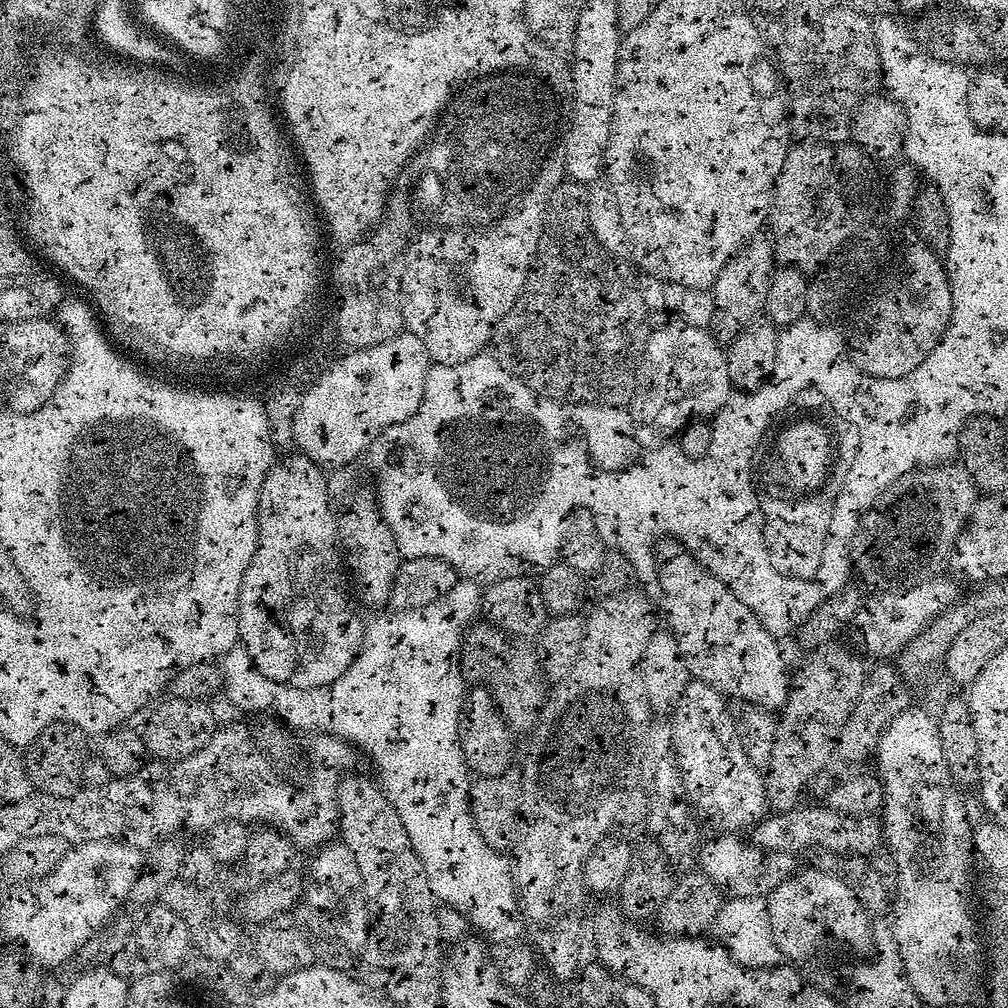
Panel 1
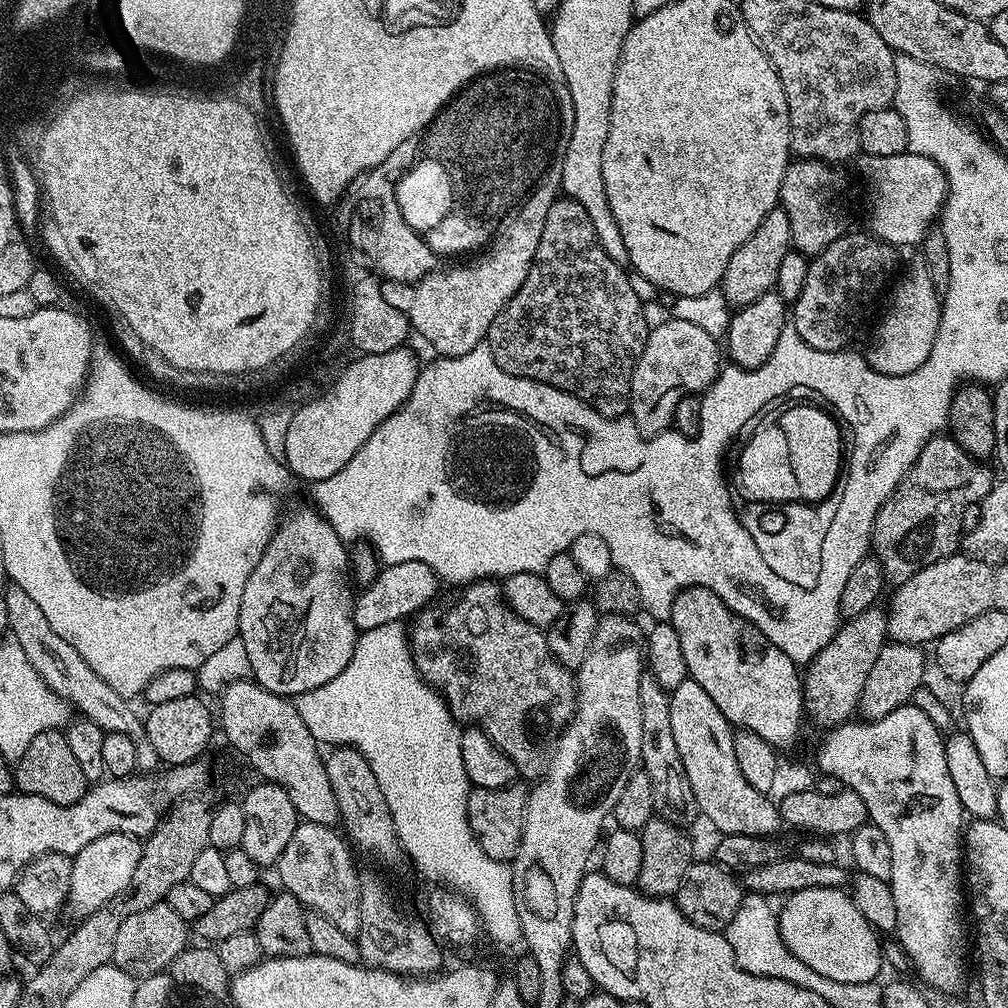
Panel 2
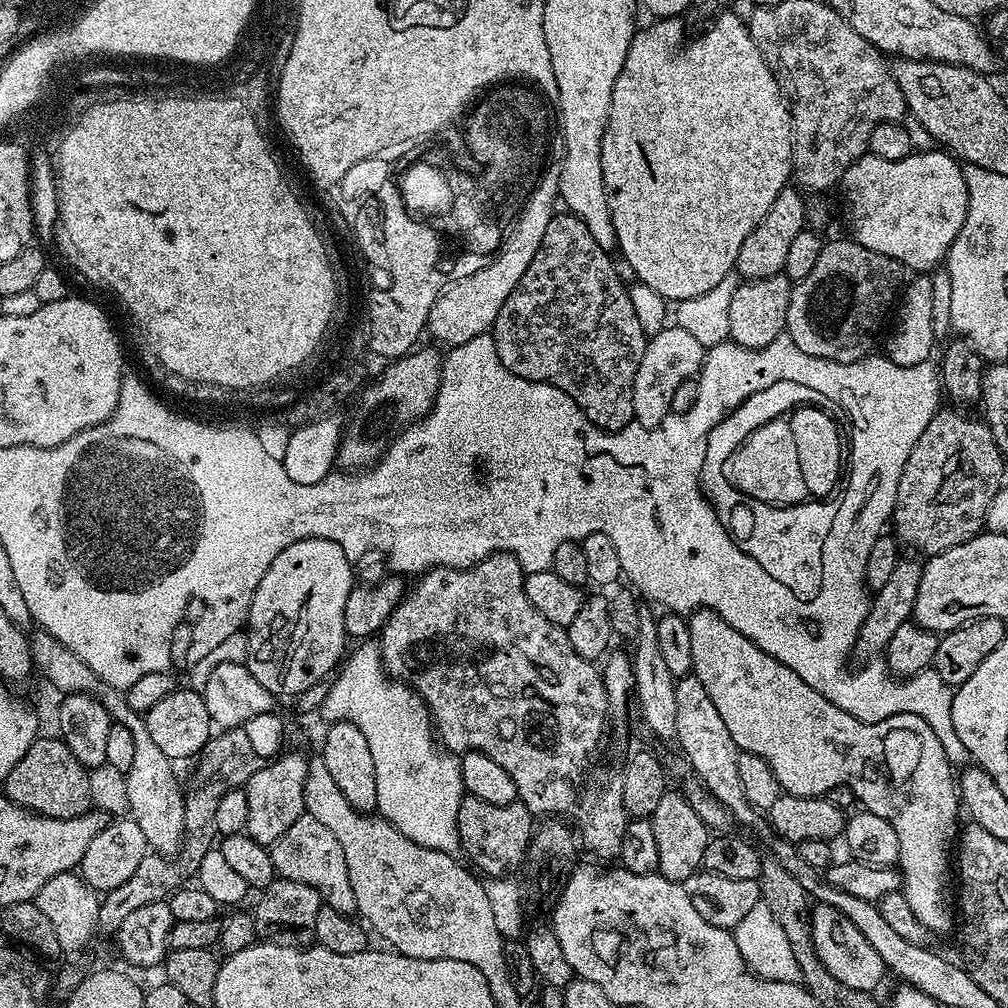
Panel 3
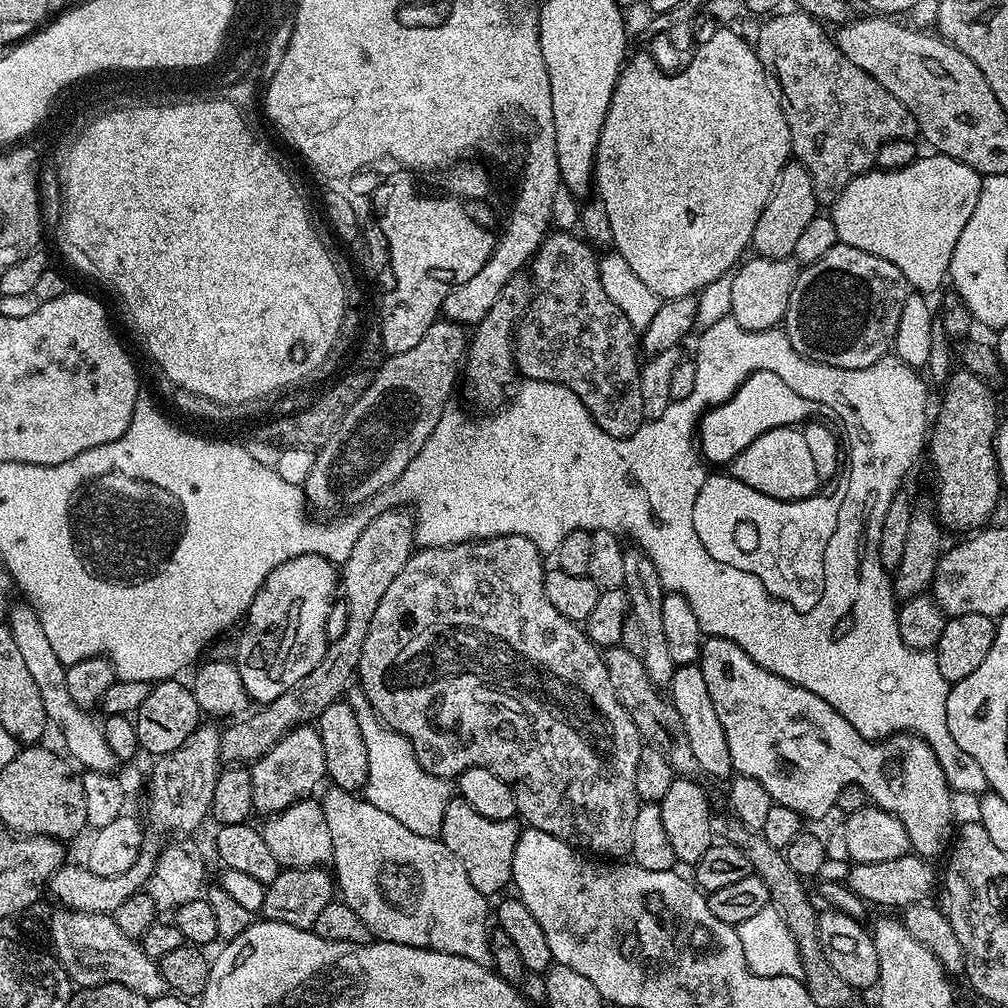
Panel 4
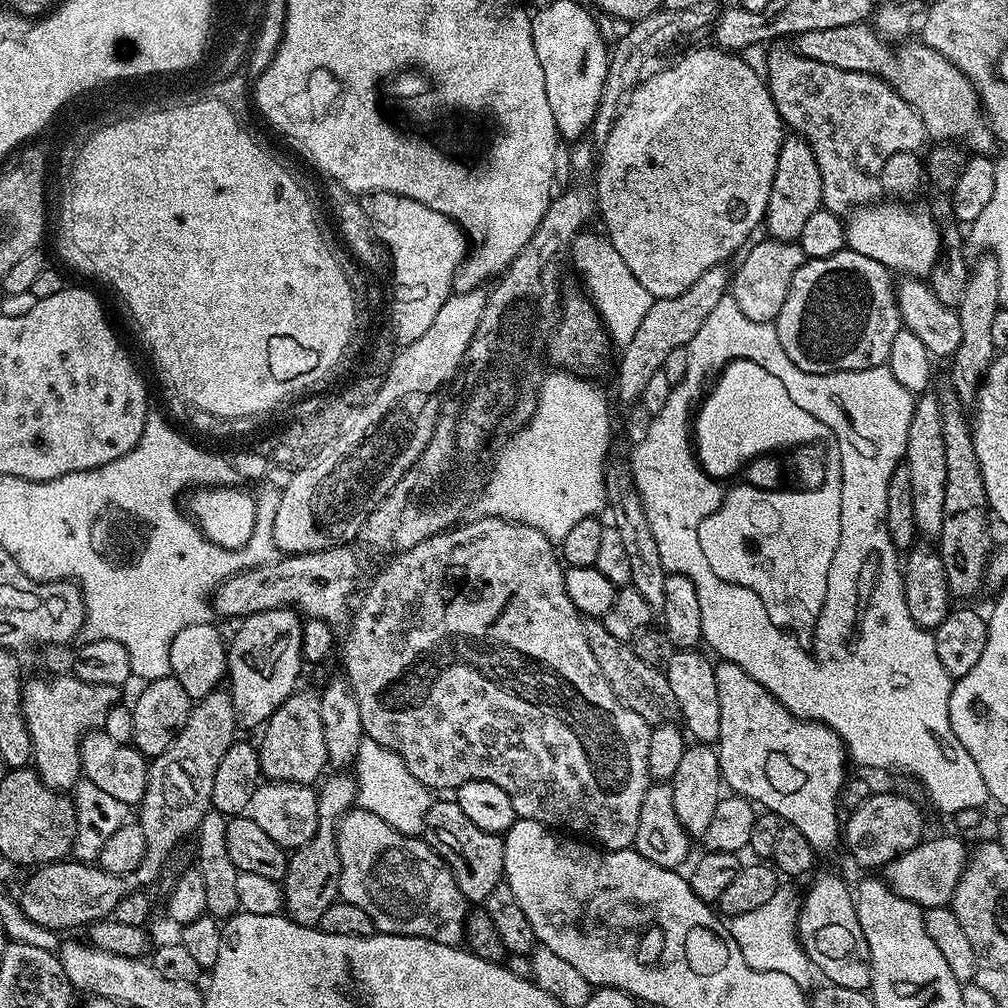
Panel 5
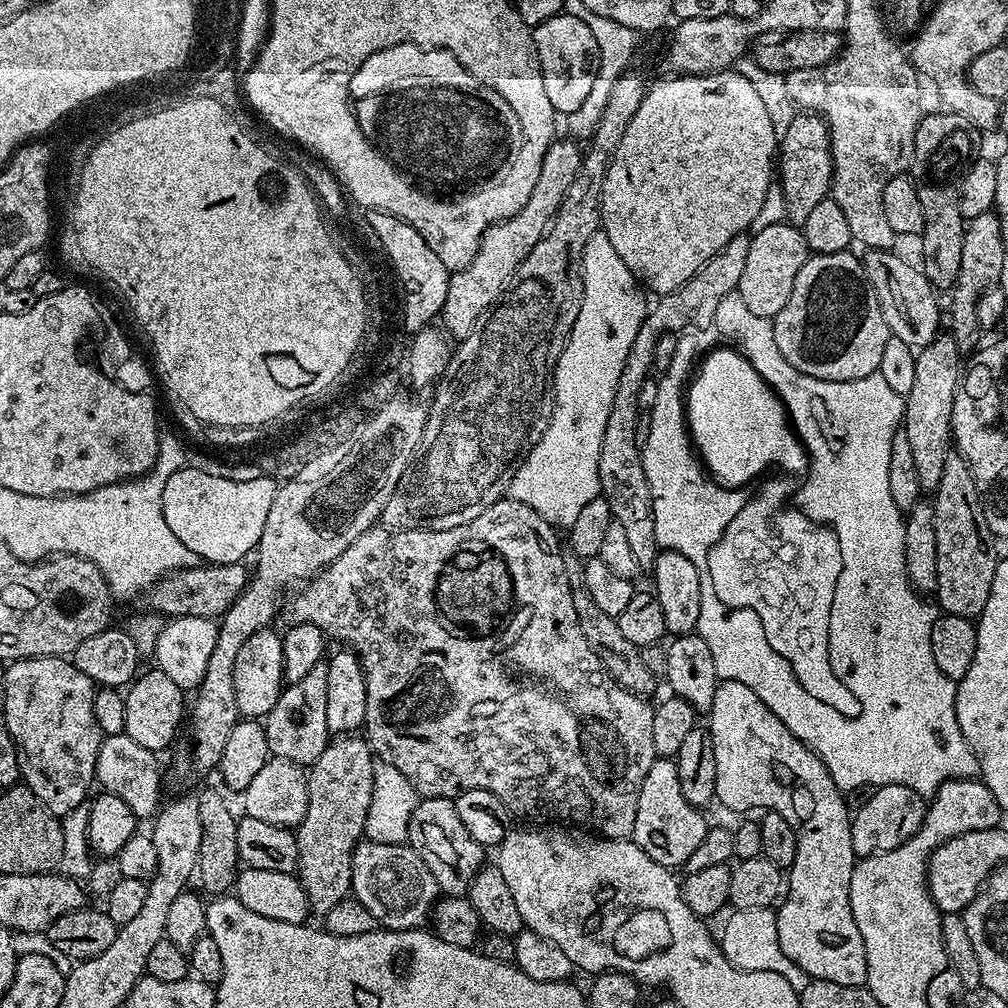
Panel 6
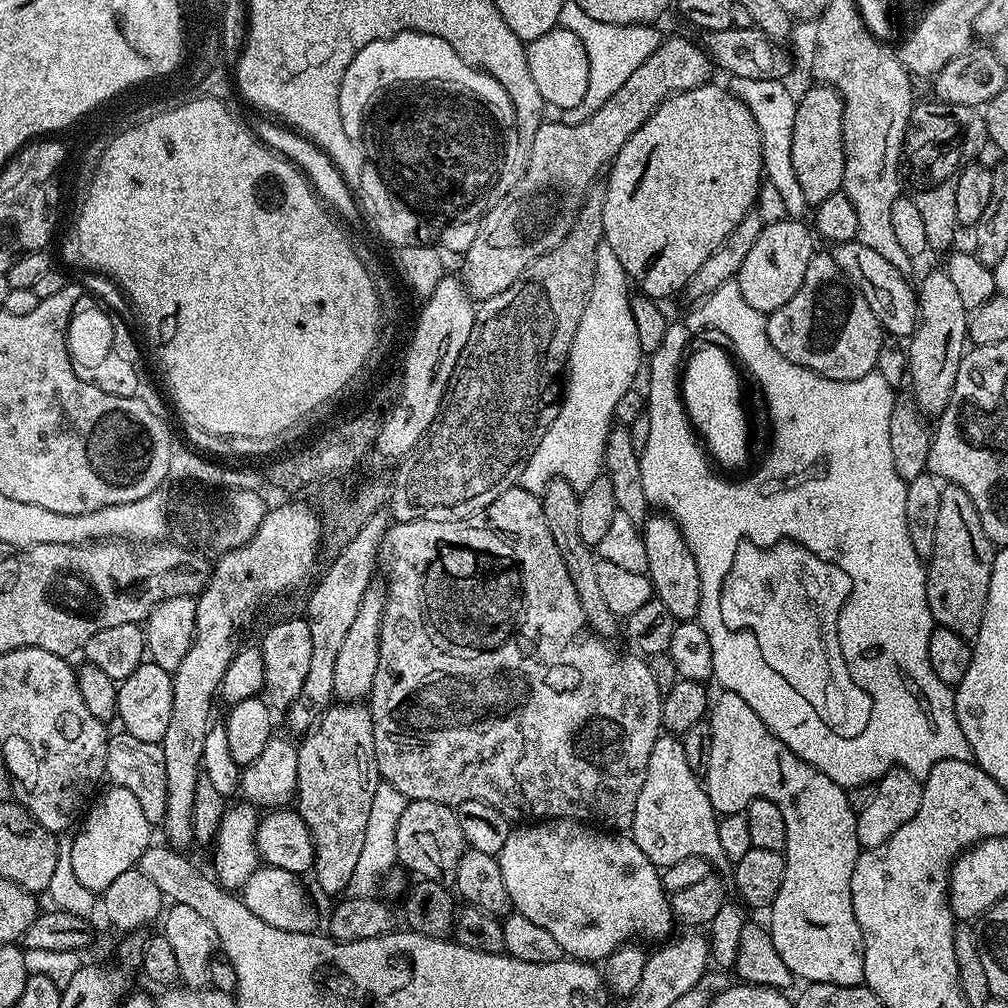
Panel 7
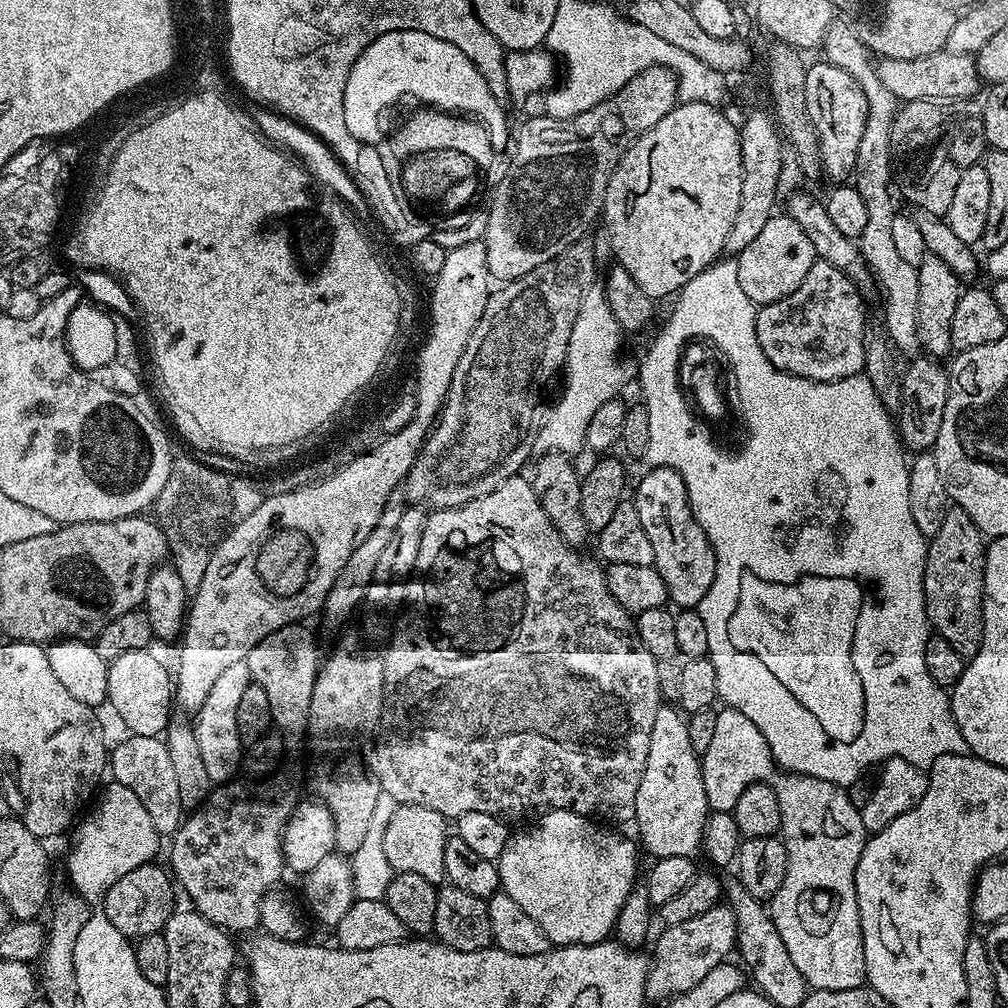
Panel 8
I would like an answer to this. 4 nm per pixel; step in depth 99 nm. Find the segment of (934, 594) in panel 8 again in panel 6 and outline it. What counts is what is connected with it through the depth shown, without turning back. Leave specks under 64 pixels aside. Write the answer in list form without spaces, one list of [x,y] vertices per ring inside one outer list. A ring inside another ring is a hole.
[[[949,451],[934,496],[936,500],[931,501],[934,538],[938,538],[938,578],[934,600],[937,600],[935,603],[941,613],[975,621],[986,606],[986,598],[990,598],[998,555],[992,549],[994,537],[986,526],[974,474],[959,452]]]

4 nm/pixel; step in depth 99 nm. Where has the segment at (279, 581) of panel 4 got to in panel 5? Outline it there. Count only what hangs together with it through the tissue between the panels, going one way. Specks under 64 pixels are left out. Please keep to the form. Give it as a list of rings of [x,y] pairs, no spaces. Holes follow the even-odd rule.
[[[285,606],[262,610],[239,621],[240,629],[227,645],[227,679],[232,680],[230,691],[234,714],[241,729],[256,728],[268,723],[287,696],[297,691],[296,679],[304,658],[304,624],[301,613]]]

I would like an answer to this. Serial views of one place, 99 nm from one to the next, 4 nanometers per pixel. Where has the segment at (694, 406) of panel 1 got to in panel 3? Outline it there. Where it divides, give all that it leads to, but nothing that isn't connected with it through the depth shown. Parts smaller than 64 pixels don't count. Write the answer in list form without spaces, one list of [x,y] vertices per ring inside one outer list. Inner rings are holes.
[[[675,324],[666,326],[658,334],[649,337],[646,350],[634,376],[633,419],[642,428],[654,428],[671,413],[674,390],[682,382],[693,379],[704,362],[706,348],[693,334]]]

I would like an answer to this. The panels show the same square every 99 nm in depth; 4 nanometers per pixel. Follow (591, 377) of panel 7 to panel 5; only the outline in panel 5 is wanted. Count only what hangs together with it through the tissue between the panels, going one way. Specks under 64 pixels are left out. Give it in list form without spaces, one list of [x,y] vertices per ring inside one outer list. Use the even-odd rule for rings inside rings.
[[[582,230],[572,239],[570,260],[571,263],[572,260],[576,263],[578,271],[584,272],[583,287],[604,321],[613,345],[623,346],[630,342],[630,338],[634,338],[638,325],[642,318],[646,318],[646,310],[650,310],[654,297],[646,290],[646,286],[642,286],[642,282],[638,282],[638,278],[634,278],[630,266],[622,262],[622,254],[614,250],[607,235],[599,231],[588,231]],[[552,370],[545,375],[540,385],[540,404],[532,420],[511,437],[495,457],[488,483],[474,504],[480,516],[517,520],[519,524],[542,530],[548,540],[559,542],[566,538],[566,534],[570,534],[577,522],[582,522],[582,518],[590,518],[605,511],[604,470],[610,460],[608,447],[612,444],[608,400],[598,385],[576,375],[580,374],[572,370]]]

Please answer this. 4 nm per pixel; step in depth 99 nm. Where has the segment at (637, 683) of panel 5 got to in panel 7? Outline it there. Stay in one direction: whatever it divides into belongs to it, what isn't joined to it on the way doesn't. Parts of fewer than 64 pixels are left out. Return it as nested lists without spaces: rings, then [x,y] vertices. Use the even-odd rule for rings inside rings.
[[[557,478],[547,484],[540,496],[542,514],[546,514],[546,526],[550,526],[550,534],[554,534],[554,546],[558,546],[558,554],[562,554],[562,562],[566,562],[566,570],[570,570],[570,582],[574,582],[574,588],[578,590],[582,602],[582,612],[586,614],[586,622],[591,626],[597,636],[613,638],[621,635],[622,620],[606,606],[602,599],[598,577],[596,574],[597,553],[593,545],[582,542],[580,533],[580,492],[570,482],[563,478]]]

